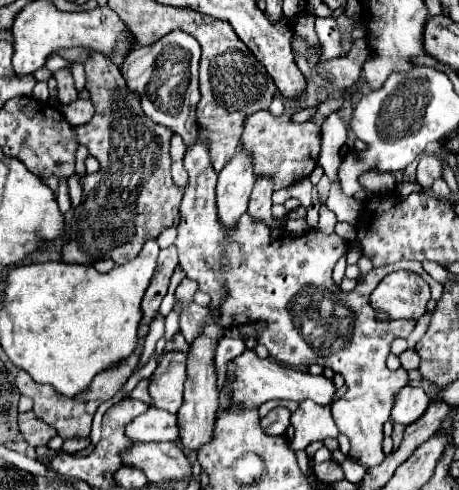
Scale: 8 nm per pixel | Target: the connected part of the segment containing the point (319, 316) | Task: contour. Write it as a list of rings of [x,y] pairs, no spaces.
[[[198,128],[196,142],[184,154],[184,168],[190,182],[180,204],[178,238],[174,242],[182,270],[200,284],[202,292],[210,294],[212,302],[208,308],[218,316],[222,328],[266,320],[268,328],[260,336],[260,342],[268,348],[270,358],[284,362],[286,366],[320,364],[340,372],[348,392],[330,408],[332,418],[352,444],[348,456],[360,460],[364,466],[378,466],[384,460],[382,424],[390,418],[394,394],[408,382],[404,370],[388,370],[386,356],[390,354],[390,342],[396,336],[408,338],[416,321],[380,322],[374,309],[370,308],[370,292],[380,280],[396,270],[420,274],[430,284],[434,300],[440,298],[442,284],[438,284],[420,262],[400,260],[374,268],[364,282],[358,282],[352,294],[344,294],[332,280],[334,264],[348,250],[346,240],[338,234],[308,230],[302,236],[282,236],[272,240],[268,226],[254,222],[250,214],[242,214],[238,226],[226,230],[222,222],[218,222],[214,200],[218,174],[210,162],[210,144],[202,138],[204,134],[206,130]]]

